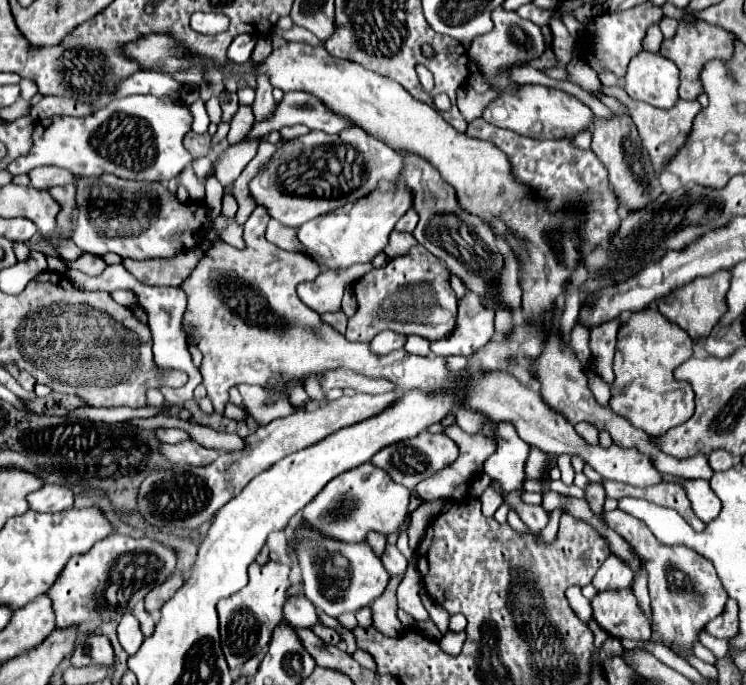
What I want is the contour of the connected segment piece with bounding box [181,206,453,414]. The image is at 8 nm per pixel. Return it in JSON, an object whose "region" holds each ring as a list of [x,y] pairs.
{"region":[[[257,206],[243,226],[247,246],[237,250],[233,246],[213,244],[193,274],[181,284],[189,300],[183,326],[185,332],[193,328],[191,340],[203,352],[201,376],[215,412],[223,414],[229,398],[227,390],[235,384],[269,388],[269,380],[277,380],[277,376],[301,380],[315,370],[351,368],[365,376],[385,376],[401,386],[403,392],[411,388],[433,392],[453,376],[441,356],[421,358],[405,350],[375,356],[367,344],[349,342],[329,324],[323,324],[319,314],[307,308],[295,292],[299,282],[313,280],[321,268],[301,252],[287,252],[267,242],[267,222],[269,214]]]}

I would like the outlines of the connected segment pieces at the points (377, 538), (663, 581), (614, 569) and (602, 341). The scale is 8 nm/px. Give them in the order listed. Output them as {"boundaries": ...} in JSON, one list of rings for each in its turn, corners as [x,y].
{"boundaries":[[[[369,532],[367,542],[371,544],[371,550],[375,552],[375,556],[377,556],[377,558],[381,558],[381,554],[383,554],[383,550],[385,550],[385,546],[387,546],[385,536],[381,536],[381,534],[377,534],[377,532]]],[[[621,510],[605,512],[605,520],[609,528],[613,528],[629,544],[633,544],[649,572],[649,594],[653,612],[653,634],[649,642],[677,644],[681,646],[683,654],[691,656],[693,644],[699,642],[699,632],[705,628],[709,620],[717,618],[723,612],[725,602],[729,598],[725,588],[721,586],[713,562],[687,546],[661,544],[641,520]]],[[[611,554],[603,566],[597,570],[593,578],[593,586],[603,592],[603,590],[621,590],[633,582],[633,570],[625,560],[619,556]]],[[[611,320],[611,322],[591,328],[589,348],[593,354],[593,366],[595,366],[597,376],[601,376],[607,384],[615,380],[613,354],[615,354],[615,336],[617,336],[619,324],[621,324],[619,320]]]]}

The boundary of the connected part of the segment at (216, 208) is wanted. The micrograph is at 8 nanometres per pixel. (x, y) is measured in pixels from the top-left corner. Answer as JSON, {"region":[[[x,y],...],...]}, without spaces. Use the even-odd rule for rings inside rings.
{"region":[[[215,176],[210,177],[205,183],[205,203],[209,216],[214,219],[221,213],[222,196],[224,187],[219,183]]]}

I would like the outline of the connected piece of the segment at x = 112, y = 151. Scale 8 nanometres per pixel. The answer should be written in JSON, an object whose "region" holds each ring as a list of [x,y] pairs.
{"region":[[[153,94],[129,96],[113,100],[91,116],[55,116],[47,126],[41,122],[39,140],[33,140],[33,152],[17,158],[7,170],[17,176],[37,166],[59,166],[75,176],[101,176],[103,172],[111,172],[127,180],[169,182],[191,162],[183,146],[183,138],[191,132],[191,124],[193,116],[183,100],[171,96],[157,98]]]}

